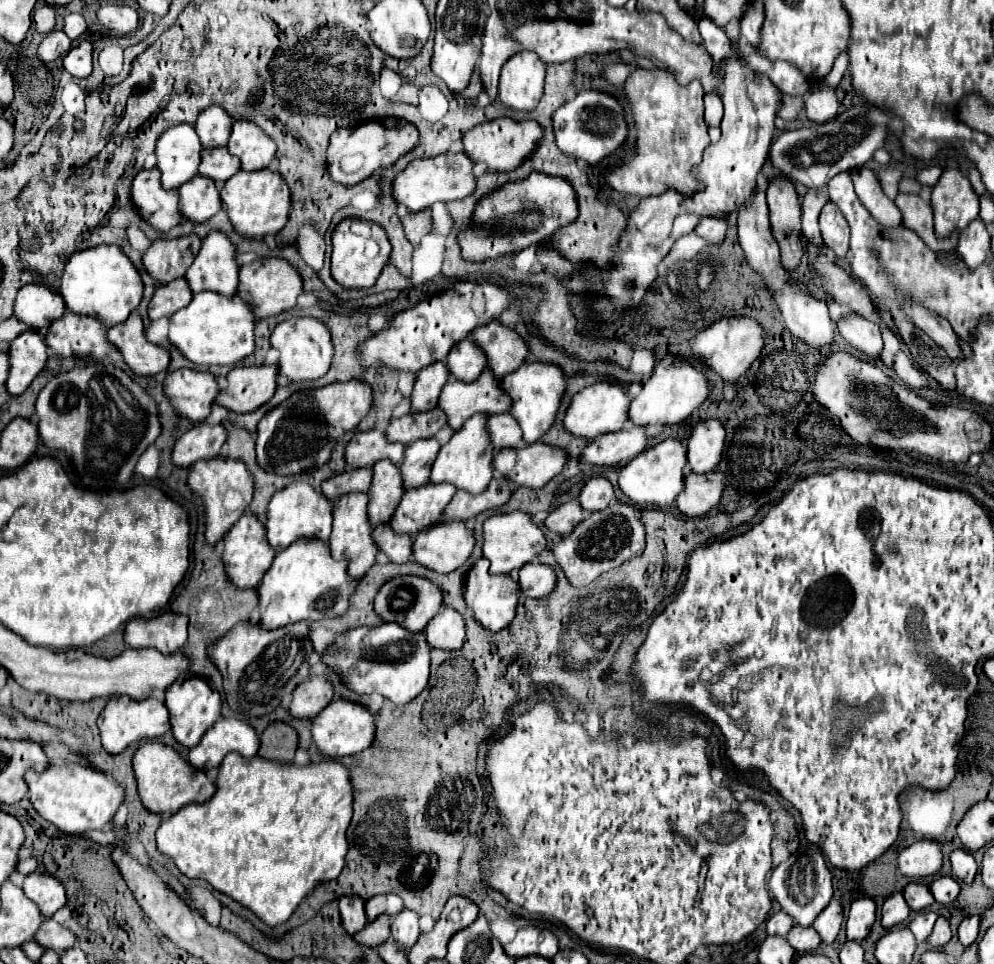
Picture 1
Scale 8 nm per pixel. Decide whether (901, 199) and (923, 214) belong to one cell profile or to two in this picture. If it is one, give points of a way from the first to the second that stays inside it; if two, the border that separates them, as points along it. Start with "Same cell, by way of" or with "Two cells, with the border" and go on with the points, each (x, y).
Same cell, by way of (911, 211)

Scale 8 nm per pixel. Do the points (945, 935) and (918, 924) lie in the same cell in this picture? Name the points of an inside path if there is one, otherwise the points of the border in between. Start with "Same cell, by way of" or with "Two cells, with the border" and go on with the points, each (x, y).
Two cells, with the border (926, 941), (928, 940), (929, 935), (931, 935), (931, 933), (933, 932), (933, 927), (935, 926), (935, 923), (937, 922), (939, 915)

